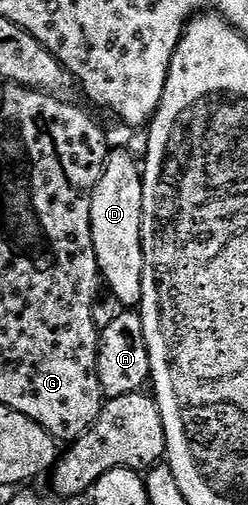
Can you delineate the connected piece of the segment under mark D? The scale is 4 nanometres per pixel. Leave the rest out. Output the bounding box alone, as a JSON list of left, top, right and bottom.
[92,149,144,308]

